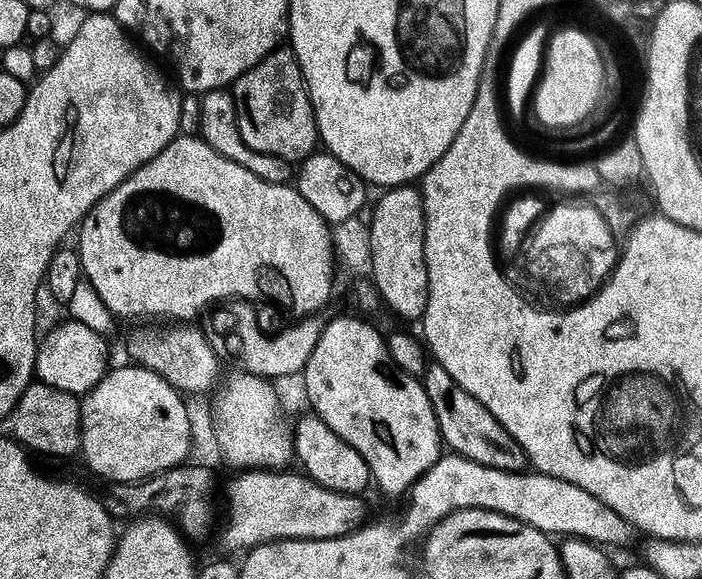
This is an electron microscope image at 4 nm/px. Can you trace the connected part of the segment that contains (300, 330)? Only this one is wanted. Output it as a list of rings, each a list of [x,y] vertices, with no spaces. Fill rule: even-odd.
[[[232,300],[226,305],[226,312],[220,313],[216,318],[216,324],[222,328],[227,323],[226,338],[222,342],[225,352],[232,358],[242,362],[241,369],[254,376],[262,376],[265,379],[278,380],[282,376],[292,376],[303,373],[306,362],[314,350],[322,331],[321,321],[316,318],[300,318],[289,328],[284,328],[274,338],[264,334],[260,330],[258,316],[253,306],[246,300]]]

